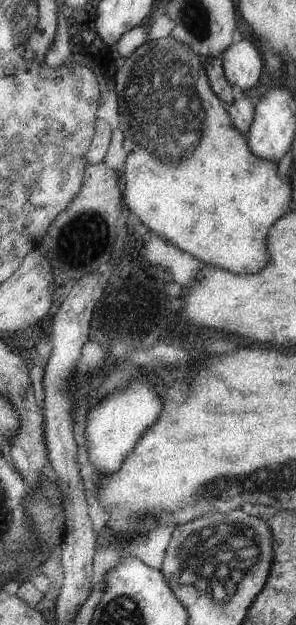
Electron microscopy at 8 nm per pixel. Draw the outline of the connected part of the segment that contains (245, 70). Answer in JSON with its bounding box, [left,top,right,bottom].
[221,39,264,91]

